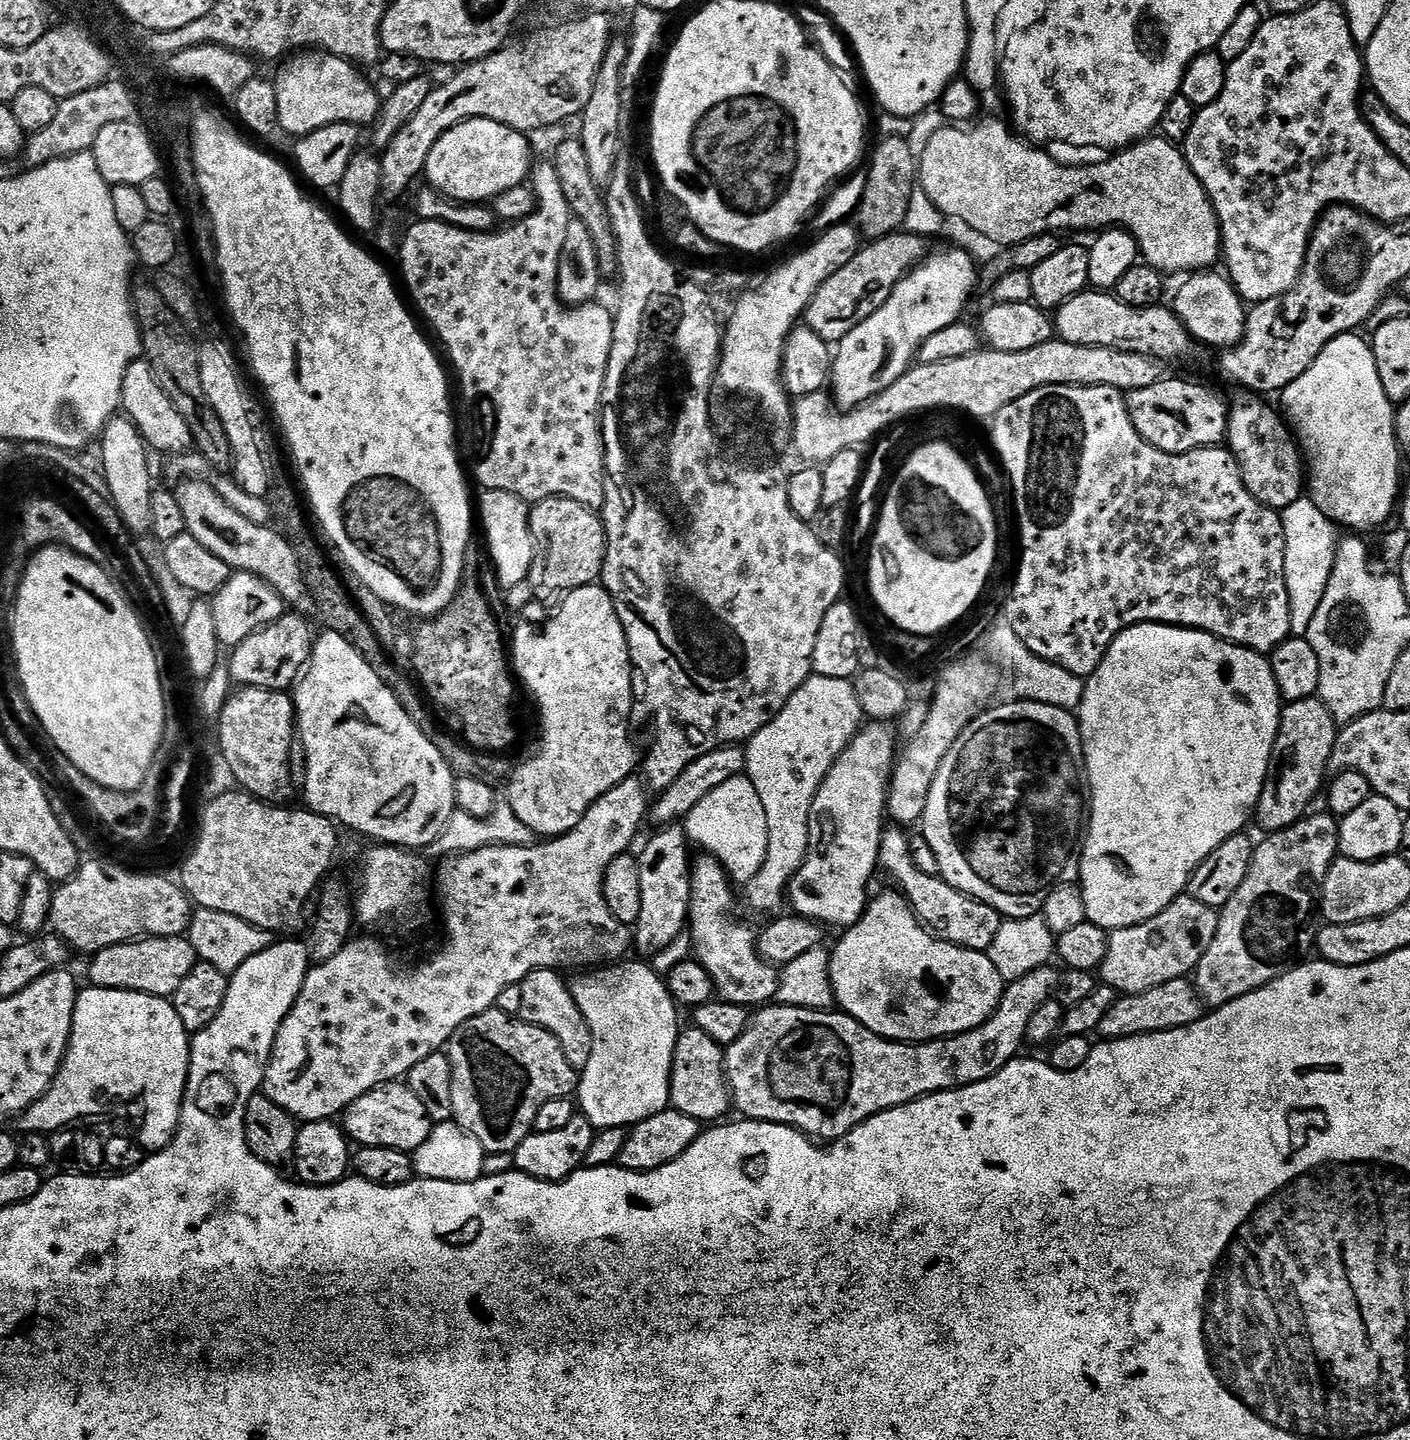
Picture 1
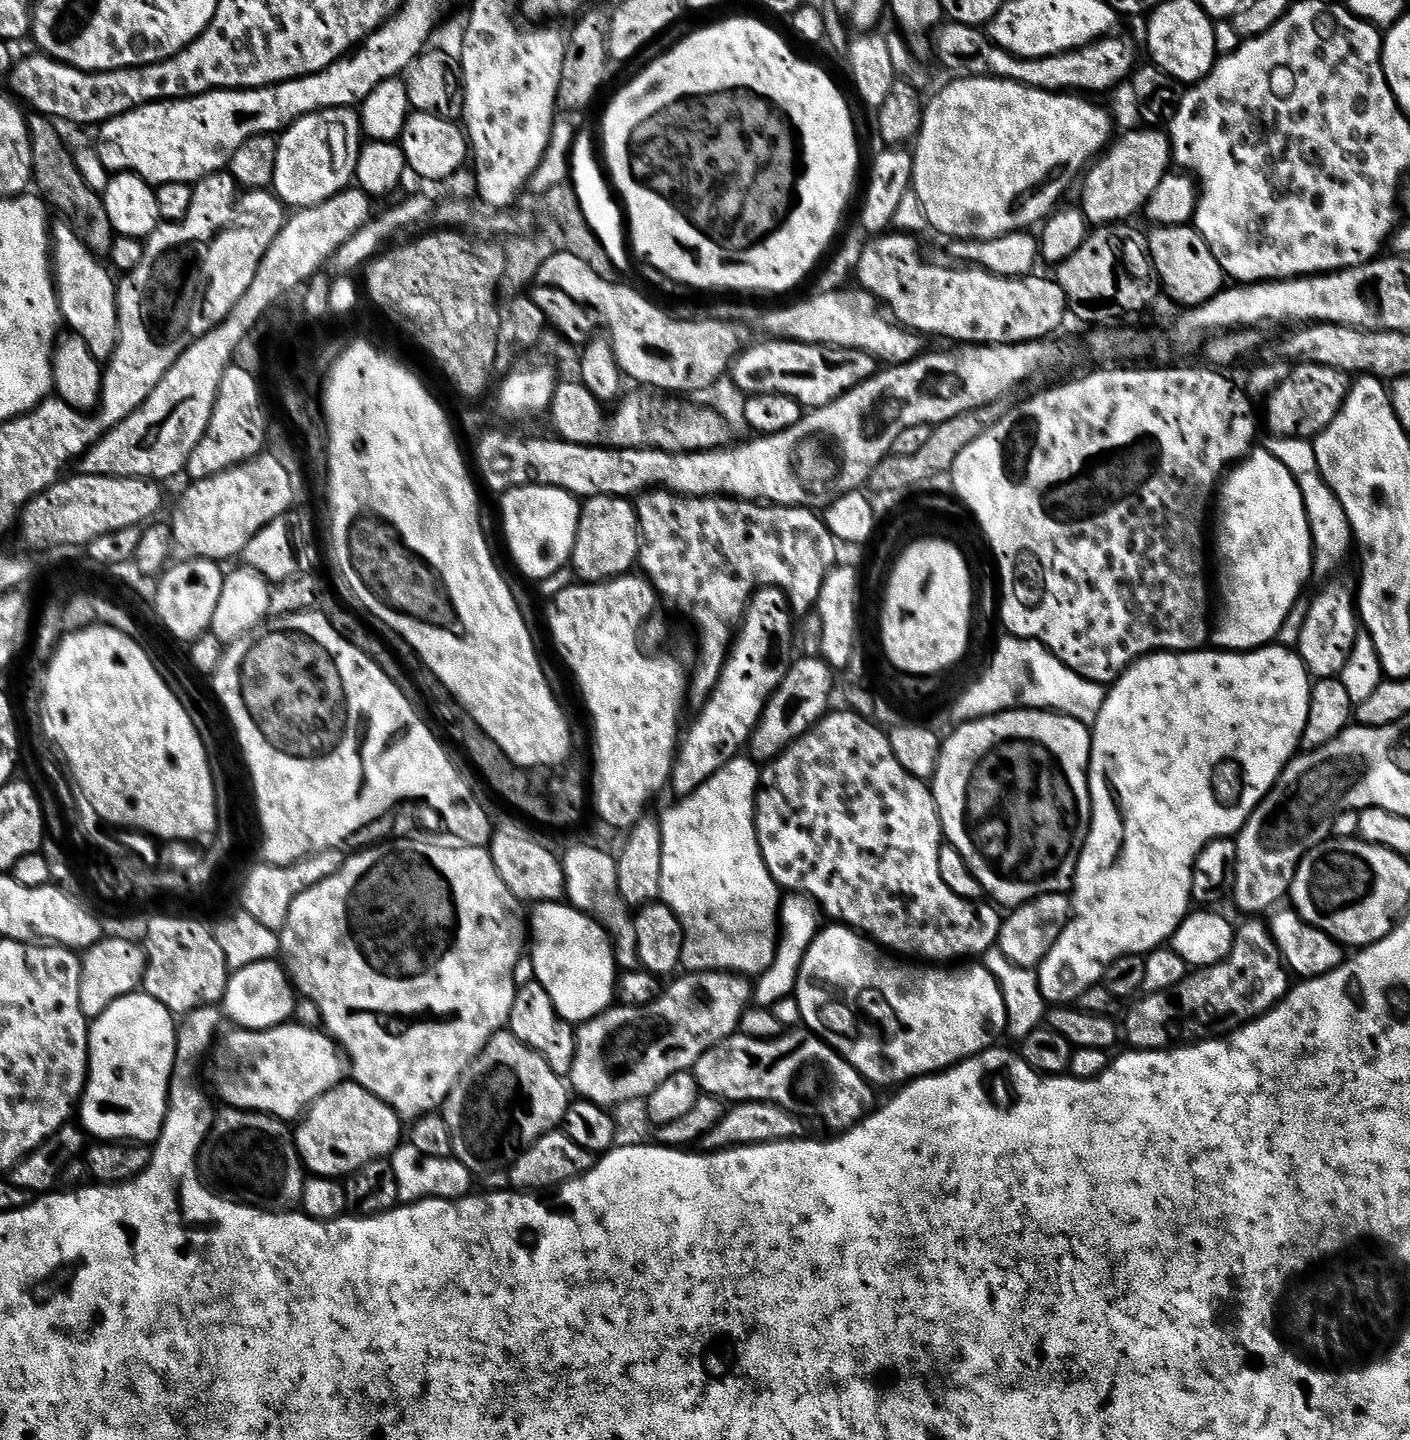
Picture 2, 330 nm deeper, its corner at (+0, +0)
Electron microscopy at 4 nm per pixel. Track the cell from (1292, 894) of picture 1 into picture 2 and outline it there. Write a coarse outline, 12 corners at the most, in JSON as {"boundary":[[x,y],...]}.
{"boundary":[[1263,919],[1228,959],[1125,1015],[1133,1049],[1219,1038],[1269,1012],[1290,969]]}

